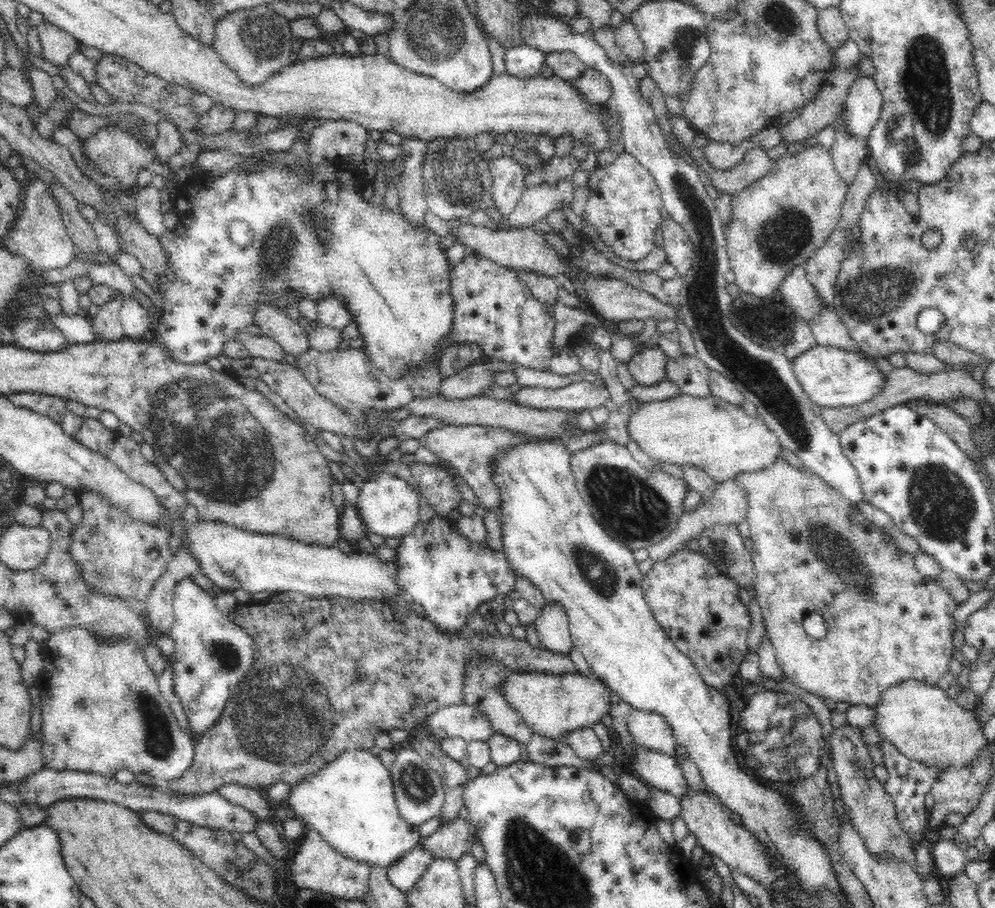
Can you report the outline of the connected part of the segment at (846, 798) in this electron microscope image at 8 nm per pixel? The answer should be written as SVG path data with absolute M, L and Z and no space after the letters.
M848 724L840 728L834 728L828 741L830 746L830 757L832 757L832 768L836 769L841 803L846 807L845 812L850 815L852 825L864 838L864 843L871 850L874 857L884 857L884 854L892 854L892 857L904 859L904 861L915 866L913 852L909 850L909 841L904 830L900 829L895 818L895 805L891 804L880 781L874 775L874 763L870 757L867 744L862 740L860 734Z

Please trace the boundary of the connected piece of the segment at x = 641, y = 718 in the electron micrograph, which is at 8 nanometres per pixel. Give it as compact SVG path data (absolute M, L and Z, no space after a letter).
M631 708L626 722L628 732L641 748L672 757L679 752L676 737L672 735L672 727L659 714Z

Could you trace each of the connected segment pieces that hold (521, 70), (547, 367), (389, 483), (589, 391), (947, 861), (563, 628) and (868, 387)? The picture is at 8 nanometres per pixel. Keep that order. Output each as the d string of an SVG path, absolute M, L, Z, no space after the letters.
M527 45L515 46L505 50L506 73L515 78L534 78L540 76L546 54Z
M469 252L460 264L451 269L449 292L453 298L453 321L451 330L439 342L441 350L464 342L478 344L487 356L522 368L550 371L556 375L569 375L582 370L580 359L572 351L581 340L574 337L569 347L554 351L552 341L557 322L518 278L515 269L479 253Z
M389 473L364 482L359 489L357 507L366 531L382 537L401 538L413 534L420 520L420 498L406 481Z
M574 382L556 390L540 387L519 387L515 402L535 409L565 411L591 410L610 400L605 386L591 382Z
M935 836L930 845L930 852L933 857L933 864L940 876L952 878L964 872L967 857L953 840Z
M544 604L534 622L543 649L568 655L573 647L569 620L559 604Z
M817 345L798 355L791 367L812 402L820 407L838 408L858 406L882 392L886 386L886 375L880 373L872 359L848 349Z

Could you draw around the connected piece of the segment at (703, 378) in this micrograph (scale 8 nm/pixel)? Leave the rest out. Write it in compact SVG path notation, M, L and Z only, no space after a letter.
M682 354L678 359L668 356L666 379L678 384L682 394L705 397L711 394L709 370L697 355Z

